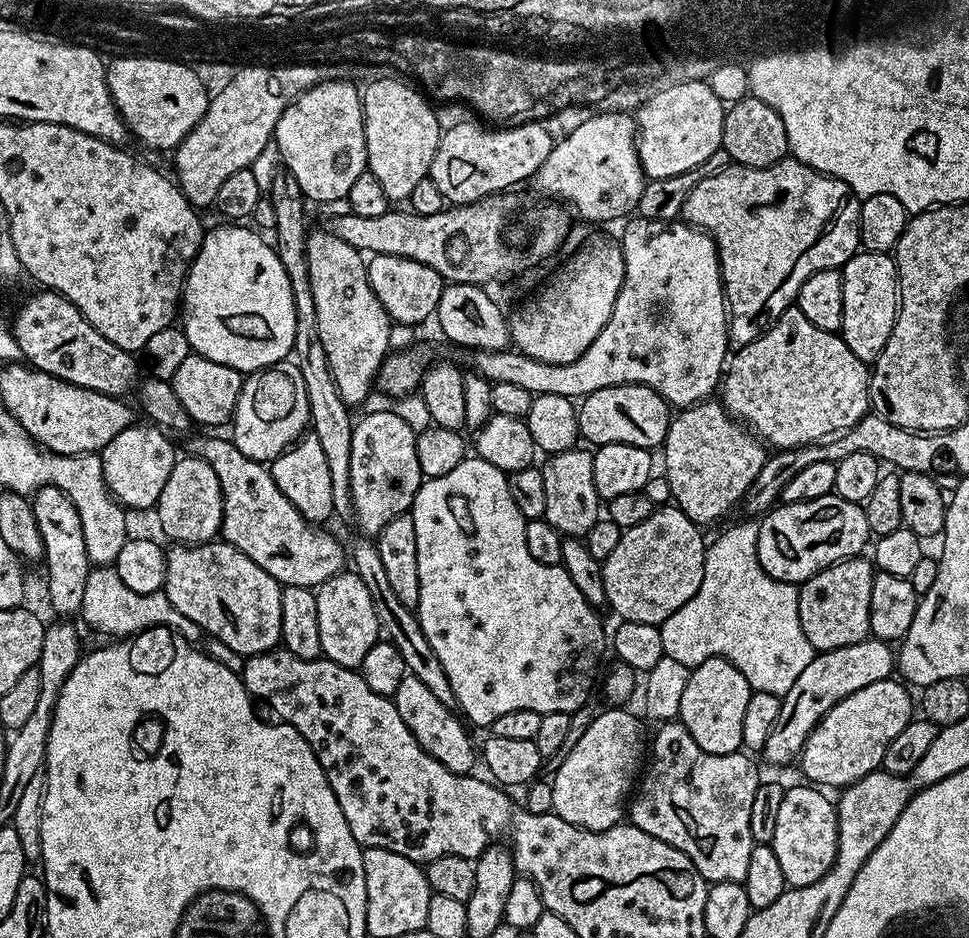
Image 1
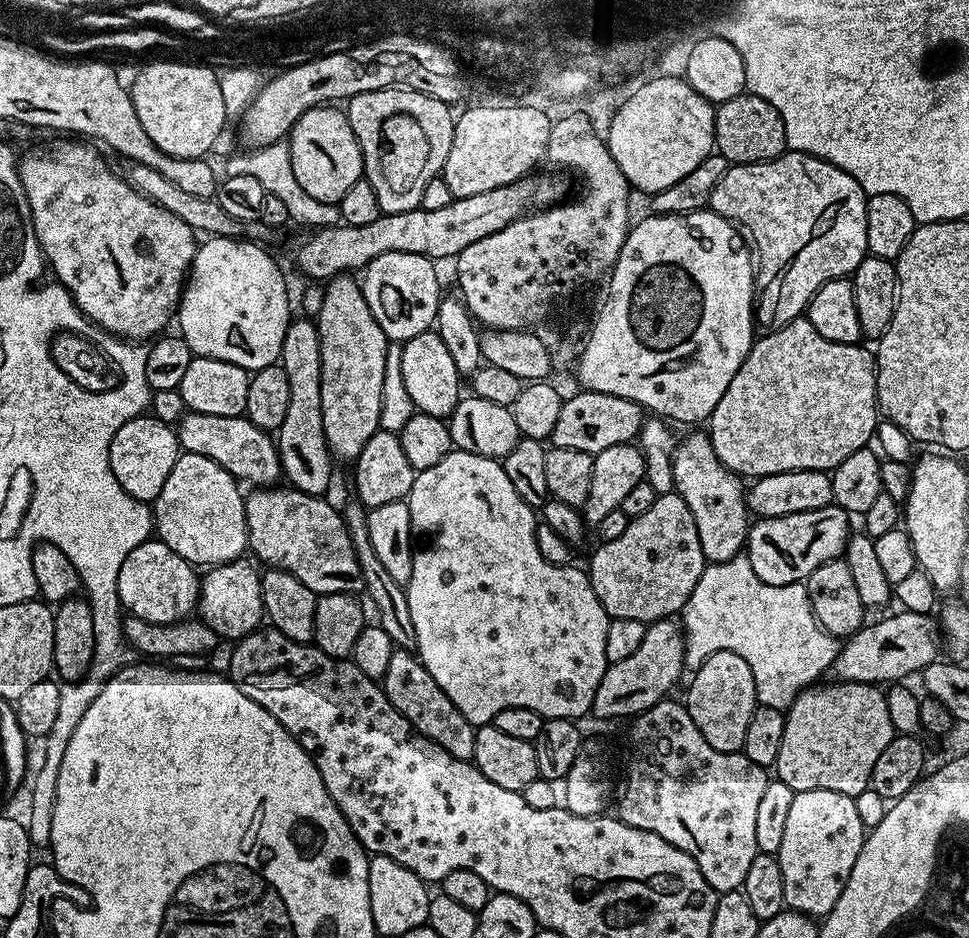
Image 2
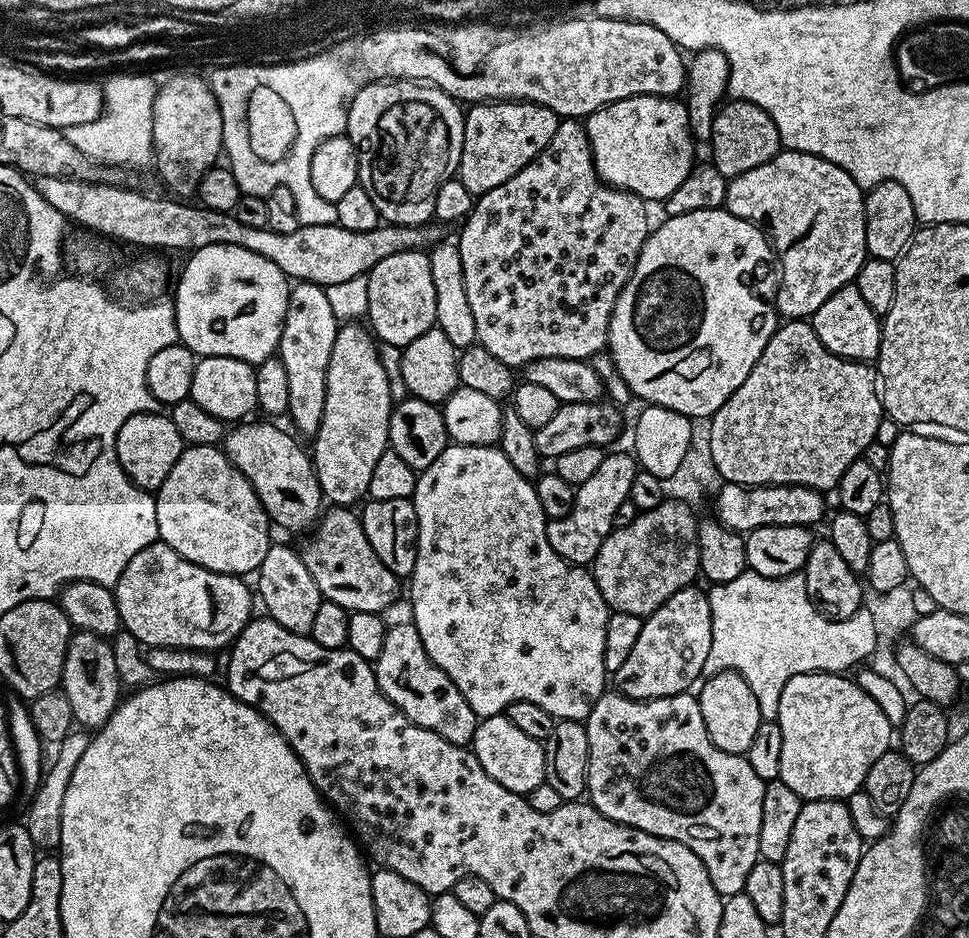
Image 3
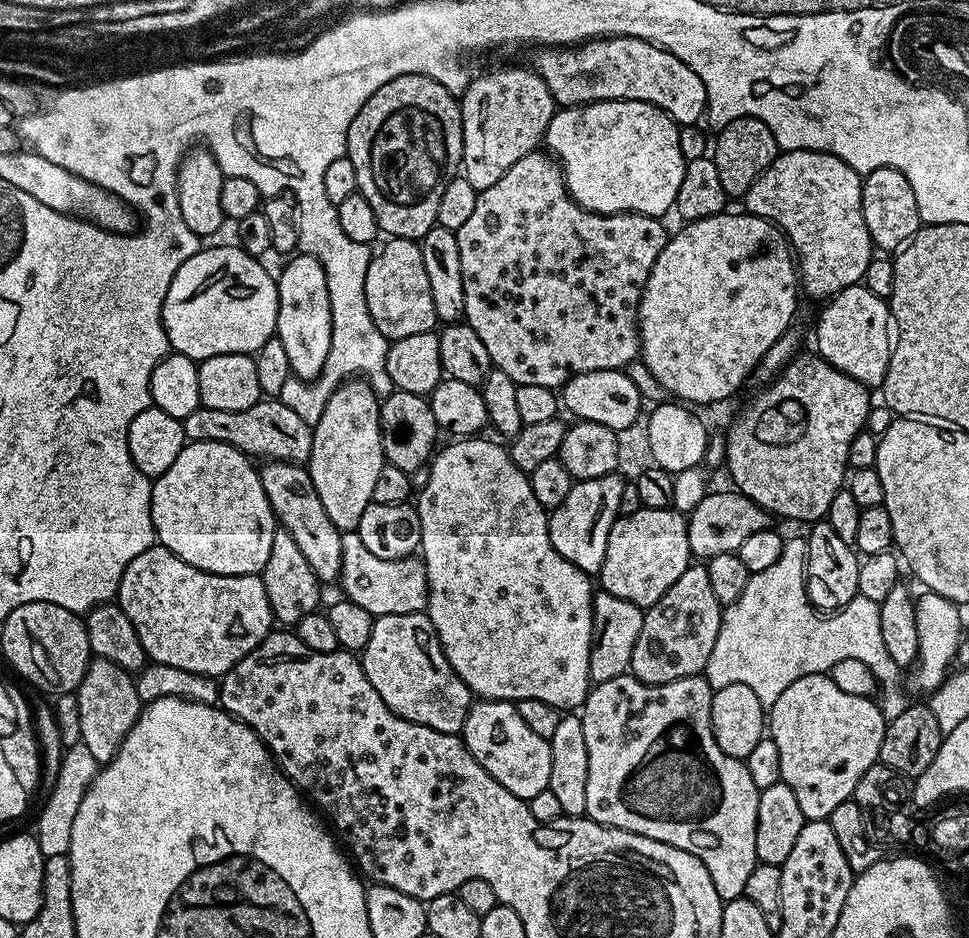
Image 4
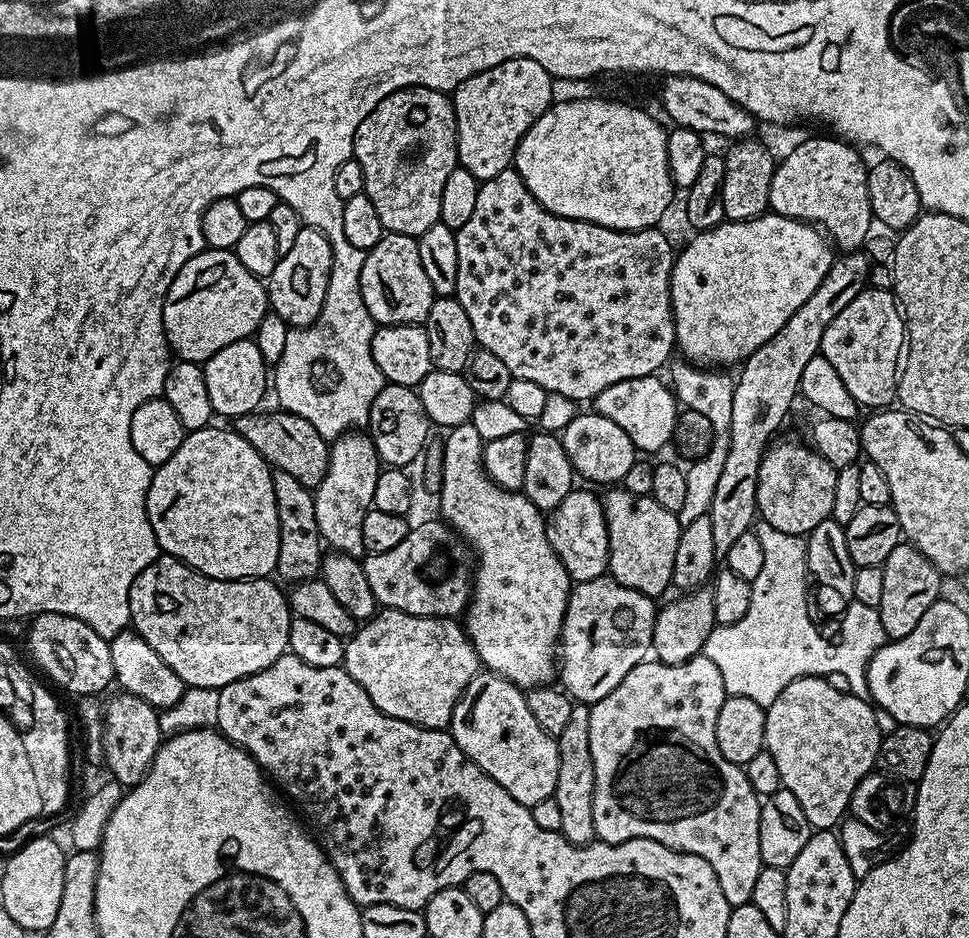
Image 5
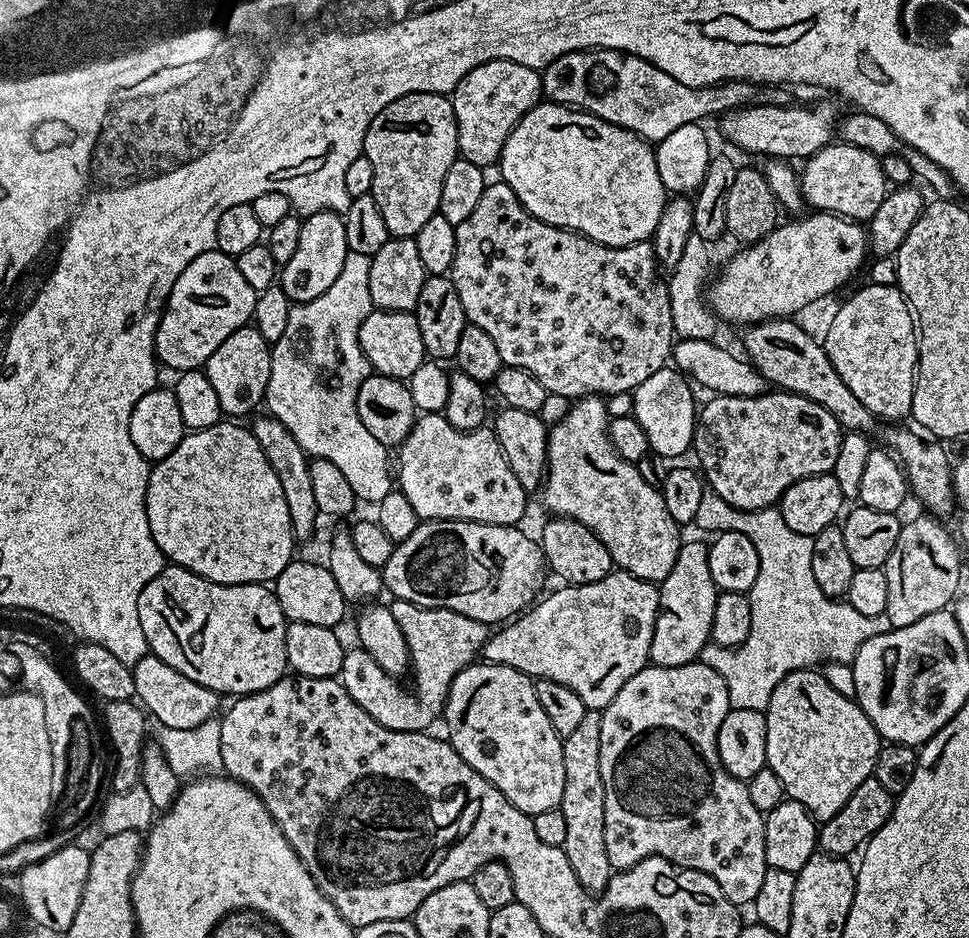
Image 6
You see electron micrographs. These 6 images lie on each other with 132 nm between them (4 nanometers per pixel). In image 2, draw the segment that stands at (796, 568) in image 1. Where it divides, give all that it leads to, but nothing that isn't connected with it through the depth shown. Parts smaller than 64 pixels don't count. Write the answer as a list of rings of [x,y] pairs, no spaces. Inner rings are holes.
[[[835,503],[822,510],[806,510],[769,520],[757,519],[748,529],[746,545],[746,555],[750,566],[754,566],[754,574],[758,574],[762,582],[774,586],[807,581],[808,575],[818,570],[818,566],[843,557],[850,535],[848,520],[849,513],[836,507]]]

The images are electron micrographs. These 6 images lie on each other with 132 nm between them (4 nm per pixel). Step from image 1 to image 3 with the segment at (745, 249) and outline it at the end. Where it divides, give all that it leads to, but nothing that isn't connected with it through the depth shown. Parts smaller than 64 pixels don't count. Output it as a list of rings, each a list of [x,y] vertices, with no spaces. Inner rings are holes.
[[[781,150],[774,158],[770,158],[770,162],[766,162],[762,166],[754,166],[754,170],[746,170],[746,174],[738,174],[728,180],[724,207],[727,208],[730,214],[734,214],[738,218],[749,220],[752,224],[761,225],[768,239],[772,241],[772,251],[778,257],[778,287],[774,307],[781,317],[788,320],[811,318],[818,310],[818,306],[822,306],[822,302],[826,302],[826,298],[830,298],[830,294],[834,294],[842,286],[855,281],[856,275],[858,275],[861,266],[865,262],[868,251],[866,230],[864,229],[864,197],[865,193],[854,182],[852,175],[846,170],[842,170],[842,166],[834,166],[834,162],[830,162],[826,158],[806,154],[805,152]]]

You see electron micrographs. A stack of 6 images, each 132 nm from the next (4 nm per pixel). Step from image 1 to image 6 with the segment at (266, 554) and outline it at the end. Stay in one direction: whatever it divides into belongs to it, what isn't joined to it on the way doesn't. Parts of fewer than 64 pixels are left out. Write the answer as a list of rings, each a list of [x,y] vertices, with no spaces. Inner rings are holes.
[[[426,520],[410,534],[410,538],[399,541],[396,549],[390,554],[390,562],[386,562],[382,569],[382,584],[389,592],[389,597],[414,602],[423,608],[445,608],[454,610],[458,614],[466,614],[466,618],[474,618],[478,622],[489,626],[500,626],[513,618],[519,617],[541,595],[540,587],[544,584],[544,572],[546,573],[546,561],[544,549],[540,547],[535,539],[532,540],[523,532],[523,527],[511,524],[479,524],[473,520]]]

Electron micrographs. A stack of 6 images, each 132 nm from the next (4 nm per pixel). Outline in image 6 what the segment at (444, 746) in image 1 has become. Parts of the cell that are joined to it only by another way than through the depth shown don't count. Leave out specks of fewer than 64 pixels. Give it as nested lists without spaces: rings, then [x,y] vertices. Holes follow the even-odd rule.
[[[393,599],[390,607],[394,619],[398,621],[398,626],[402,626],[402,634],[406,638],[406,646],[410,650],[412,659],[410,677],[412,676],[413,682],[416,683],[416,689],[411,692],[410,689],[403,688],[397,677],[382,670],[382,666],[378,666],[378,662],[374,662],[374,658],[370,658],[370,654],[366,654],[359,646],[349,647],[345,651],[338,679],[350,694],[350,698],[354,698],[354,702],[358,702],[358,706],[362,706],[362,710],[366,710],[366,714],[370,714],[370,718],[374,718],[374,722],[395,732],[423,732],[431,729],[430,726],[436,719],[439,721],[443,717],[444,706],[448,702],[448,691],[454,678],[483,653],[484,644],[490,635],[490,628],[489,625],[478,622],[474,618],[466,618],[466,614],[458,614],[454,610],[445,608],[423,608],[414,602],[398,599]]]

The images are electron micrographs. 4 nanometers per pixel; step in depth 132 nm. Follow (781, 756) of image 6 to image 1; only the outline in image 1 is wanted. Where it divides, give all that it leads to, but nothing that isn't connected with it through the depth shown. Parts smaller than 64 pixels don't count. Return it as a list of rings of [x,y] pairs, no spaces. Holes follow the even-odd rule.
[[[889,678],[870,682],[870,686],[862,686],[862,690],[842,698],[842,702],[821,718],[800,753],[798,767],[804,771],[803,779],[828,790],[843,790],[866,774],[877,771],[886,746],[890,746],[914,719],[914,696],[907,690],[899,679]]]

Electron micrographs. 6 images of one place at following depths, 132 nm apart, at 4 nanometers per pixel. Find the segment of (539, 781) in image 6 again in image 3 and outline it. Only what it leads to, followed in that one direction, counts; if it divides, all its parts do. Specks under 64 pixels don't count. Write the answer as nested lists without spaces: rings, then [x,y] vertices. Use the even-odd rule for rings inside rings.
[[[506,714],[485,716],[477,723],[470,750],[478,758],[482,770],[494,782],[506,786],[506,790],[527,794],[534,786],[544,783],[544,746],[534,738],[529,738],[523,730],[518,730]]]

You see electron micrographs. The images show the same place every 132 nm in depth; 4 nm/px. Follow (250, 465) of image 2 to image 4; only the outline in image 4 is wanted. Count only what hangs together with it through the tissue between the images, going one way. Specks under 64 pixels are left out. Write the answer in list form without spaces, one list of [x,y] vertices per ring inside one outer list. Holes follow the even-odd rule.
[[[273,460],[265,465],[265,468],[259,469],[260,478],[279,527],[288,532],[290,538],[294,538],[298,550],[302,550],[310,570],[314,570],[321,585],[335,585],[342,570],[342,533],[334,526],[334,522],[330,522],[330,516],[323,509],[307,467],[281,460]]]

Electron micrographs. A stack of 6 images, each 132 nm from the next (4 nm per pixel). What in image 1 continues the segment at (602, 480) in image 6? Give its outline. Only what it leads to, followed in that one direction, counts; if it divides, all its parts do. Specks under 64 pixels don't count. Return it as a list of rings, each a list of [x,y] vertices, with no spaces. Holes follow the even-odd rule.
[[[660,506],[638,526],[625,528],[618,546],[602,561],[606,582],[607,607],[620,615],[621,621],[659,625],[674,610],[686,606],[698,586],[702,586],[706,539],[696,524],[679,506]]]

